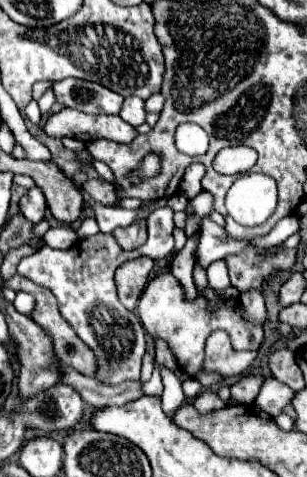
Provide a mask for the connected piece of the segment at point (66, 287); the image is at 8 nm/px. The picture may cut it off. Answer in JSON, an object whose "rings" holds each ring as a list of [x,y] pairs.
{"rings":[[[158,207],[148,217],[148,241],[134,249],[124,251],[118,247],[118,243],[112,239],[112,235],[98,233],[90,239],[84,239],[76,243],[74,247],[66,251],[58,251],[52,247],[42,247],[38,253],[24,257],[18,263],[18,273],[36,285],[42,285],[50,289],[60,305],[60,313],[64,319],[74,327],[78,337],[94,351],[96,355],[96,381],[104,385],[120,385],[124,381],[138,381],[140,379],[140,367],[142,357],[146,353],[146,331],[140,323],[140,317],[136,317],[132,311],[124,309],[116,295],[114,285],[114,271],[138,257],[150,257],[154,261],[164,259],[174,249],[174,211],[170,207]]]}

